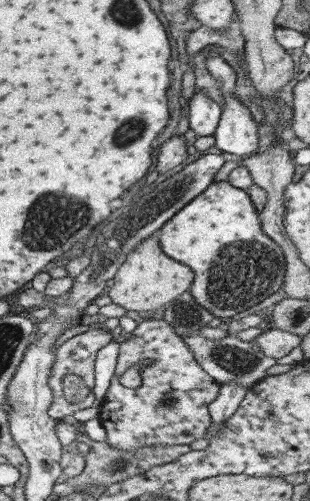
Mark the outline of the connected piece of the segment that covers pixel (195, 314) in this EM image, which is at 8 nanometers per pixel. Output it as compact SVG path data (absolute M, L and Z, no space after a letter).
M189 290L164 305L163 321L170 324L180 337L196 334L214 317L194 302Z

